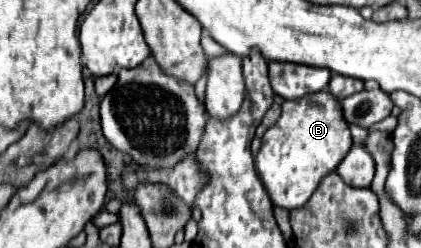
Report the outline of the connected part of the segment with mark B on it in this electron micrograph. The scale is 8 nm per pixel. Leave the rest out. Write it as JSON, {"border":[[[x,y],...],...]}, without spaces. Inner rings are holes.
{"border":[[[321,90],[301,100],[285,100],[281,118],[265,132],[255,168],[265,184],[269,198],[287,210],[303,206],[321,178],[333,172],[351,150],[351,132],[343,118],[341,102],[331,92]]]}

